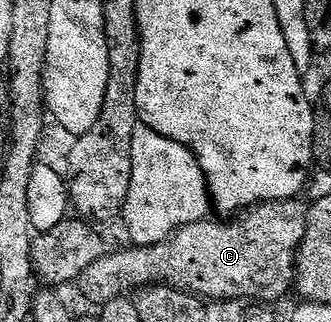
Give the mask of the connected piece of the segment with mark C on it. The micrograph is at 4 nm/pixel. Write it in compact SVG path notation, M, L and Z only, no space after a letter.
M295 197L292 199L273 199L271 203L259 203L239 214L237 217L207 217L196 221L194 224L186 224L177 231L172 232L166 239L156 244L148 244L146 246L127 245L123 251L112 250L100 256L96 261L92 261L84 271L78 275L76 279L76 286L82 290L82 295L90 303L101 305L119 298L123 294L122 287L130 287L129 289L137 289L140 287L147 287L150 284L166 284L169 287L181 288L185 292L199 296L206 301L211 300L249 300L261 301L263 304L273 304L273 299L282 299L296 283L296 256L298 254L298 247L304 241L304 233L306 232L306 212L308 210L307 204L301 198Z

